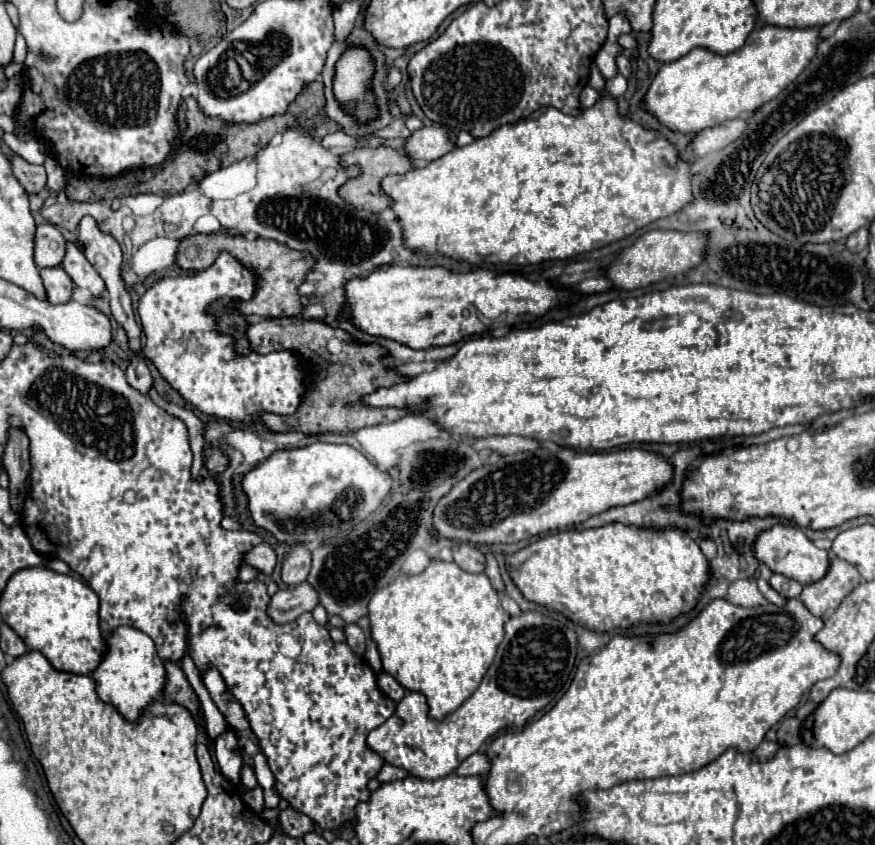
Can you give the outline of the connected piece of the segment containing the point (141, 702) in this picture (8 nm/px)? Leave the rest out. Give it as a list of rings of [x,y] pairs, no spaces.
[[[117,628],[111,636],[107,634],[107,648],[109,650],[107,650],[103,662],[91,674],[95,678],[95,682],[97,682],[97,694],[105,704],[111,704],[123,718],[127,718],[129,722],[135,722],[135,720],[139,720],[141,712],[147,706],[151,706],[153,702],[157,702],[163,696],[163,690],[165,690],[165,666],[163,666],[163,660],[159,660],[153,640],[145,632],[139,632],[137,628]]]

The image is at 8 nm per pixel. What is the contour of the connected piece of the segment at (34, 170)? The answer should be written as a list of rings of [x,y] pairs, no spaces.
[[[15,156],[11,164],[13,164],[13,174],[29,194],[41,194],[47,188],[47,172],[43,164],[41,166],[29,164],[21,156]]]

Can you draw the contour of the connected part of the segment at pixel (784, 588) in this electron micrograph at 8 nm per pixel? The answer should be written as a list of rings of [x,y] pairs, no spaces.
[[[773,574],[769,578],[769,584],[771,588],[781,594],[783,598],[799,598],[799,592],[803,590],[803,586],[797,582],[797,580],[791,580],[787,576],[781,576],[781,574]]]

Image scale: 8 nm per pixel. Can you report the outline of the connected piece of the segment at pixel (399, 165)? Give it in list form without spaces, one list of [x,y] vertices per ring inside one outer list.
[[[379,146],[379,148],[359,148],[359,150],[353,150],[349,154],[345,154],[343,158],[343,164],[357,164],[361,166],[361,176],[355,178],[355,180],[349,180],[347,184],[343,184],[343,188],[339,188],[339,194],[351,202],[355,208],[365,208],[369,212],[383,212],[385,208],[389,208],[393,204],[393,200],[383,192],[381,188],[381,180],[389,174],[405,174],[409,170],[413,170],[413,160],[399,152],[399,150],[393,150],[393,148],[387,148],[387,146]]]

